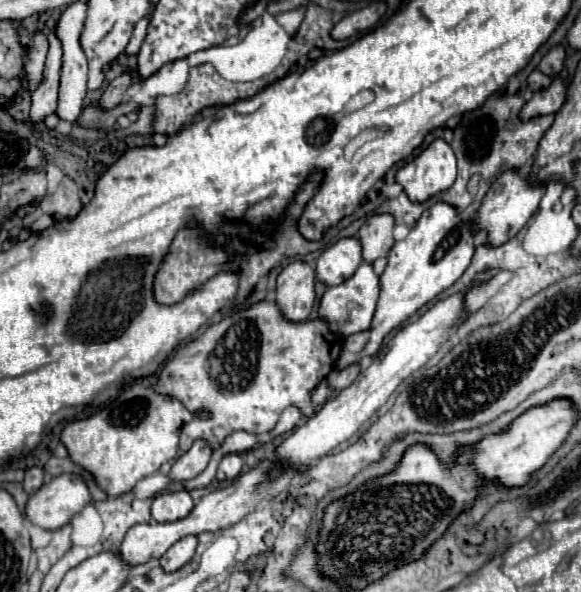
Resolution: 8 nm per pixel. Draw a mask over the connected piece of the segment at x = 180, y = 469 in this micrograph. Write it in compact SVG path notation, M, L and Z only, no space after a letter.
M194 441L190 451L186 451L182 457L178 457L174 461L172 469L168 471L168 479L172 479L172 481L194 479L196 475L200 475L206 469L210 455L212 455L212 451L206 441Z

